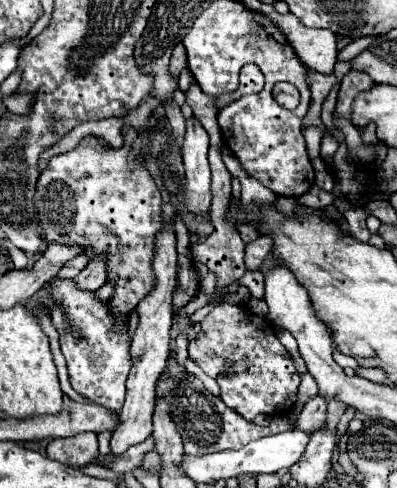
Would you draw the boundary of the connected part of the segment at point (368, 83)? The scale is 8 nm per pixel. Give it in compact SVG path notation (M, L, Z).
M350 70L340 84L338 90L338 102L336 102L336 110L334 114L338 118L344 118L348 122L352 122L352 102L360 92L366 92L374 86L376 82L370 80L370 76L366 72L358 72L358 70Z

